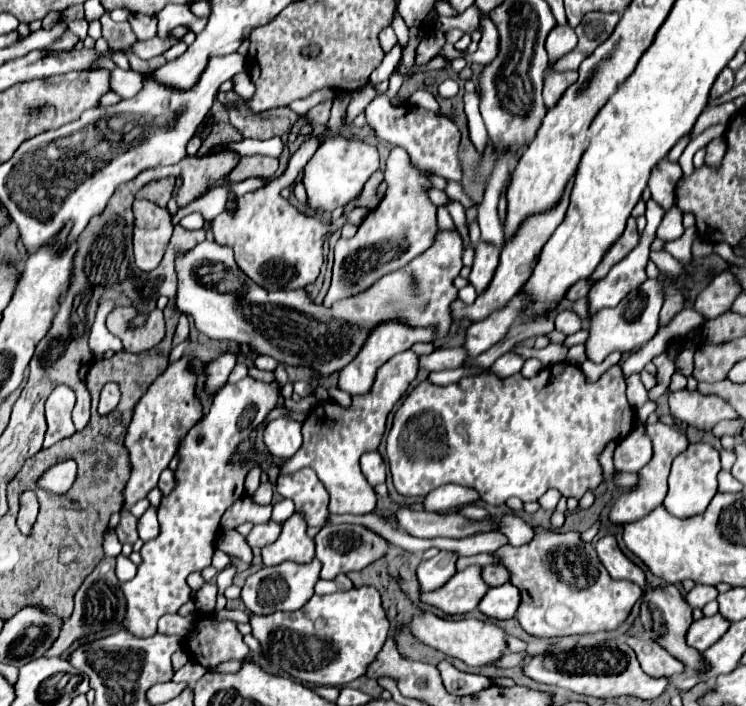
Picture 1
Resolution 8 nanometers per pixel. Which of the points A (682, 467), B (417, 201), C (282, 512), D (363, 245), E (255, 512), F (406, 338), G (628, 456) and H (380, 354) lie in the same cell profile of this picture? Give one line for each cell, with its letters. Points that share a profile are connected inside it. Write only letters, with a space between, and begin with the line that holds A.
A
B D
C
E
F H
G

